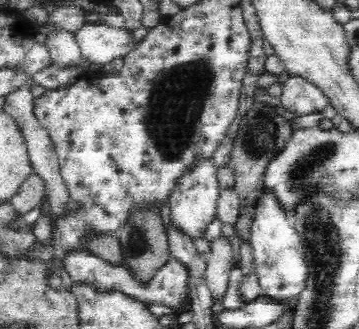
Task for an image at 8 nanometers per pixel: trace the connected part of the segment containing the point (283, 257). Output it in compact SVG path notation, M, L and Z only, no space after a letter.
M263 188L263 192L257 196L257 202L253 204L249 243L262 295L272 300L294 302L305 290L308 265L290 213L281 206L275 193L266 188Z

